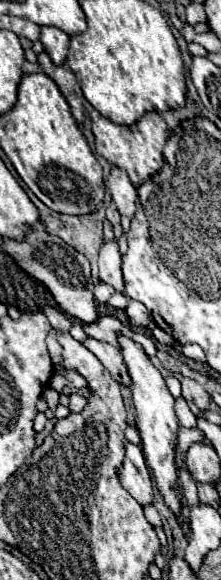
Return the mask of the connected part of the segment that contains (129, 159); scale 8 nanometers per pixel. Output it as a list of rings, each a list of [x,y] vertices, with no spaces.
[[[148,112],[132,128],[114,124],[104,116],[96,116],[92,120],[92,132],[96,138],[96,152],[102,158],[106,158],[112,166],[118,166],[120,170],[124,170],[130,176],[130,182],[134,186],[140,186],[142,182],[152,178],[156,172],[160,172],[160,168],[164,166],[162,148],[168,140],[168,126],[158,112]]]

